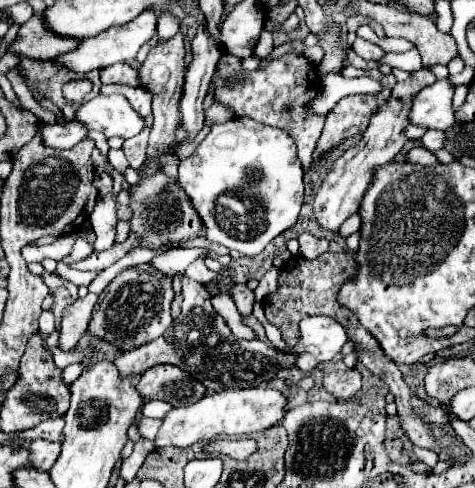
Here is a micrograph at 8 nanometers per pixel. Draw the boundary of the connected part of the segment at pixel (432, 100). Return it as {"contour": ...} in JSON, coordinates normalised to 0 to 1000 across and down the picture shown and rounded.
{"contour":[[[945,160],[920,164],[912,176],[886,184],[865,217],[865,254],[920,262],[933,270],[954,262],[960,252],[952,225],[954,193],[958,172],[949,172]]]}

